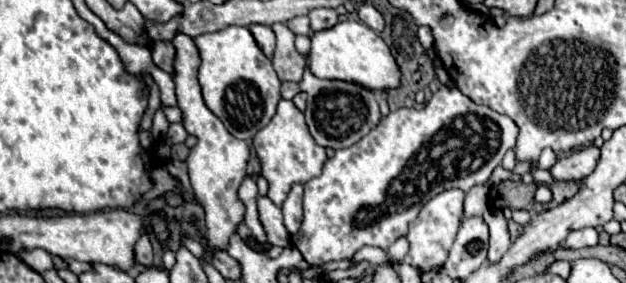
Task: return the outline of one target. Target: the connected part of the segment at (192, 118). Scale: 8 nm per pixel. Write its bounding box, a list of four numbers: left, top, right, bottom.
[173,34,249,248]

